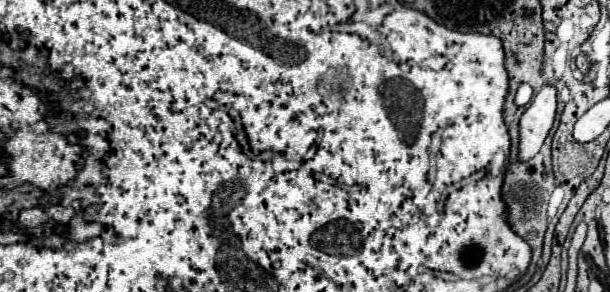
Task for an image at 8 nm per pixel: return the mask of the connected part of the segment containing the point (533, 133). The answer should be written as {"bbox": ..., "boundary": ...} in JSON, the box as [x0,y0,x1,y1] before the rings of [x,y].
{"bbox":[518,86,556,162],"boundary":[[[544,86],[528,104],[520,118],[518,132],[518,160],[526,162],[534,158],[544,144],[556,116],[556,90],[554,86]]]}

